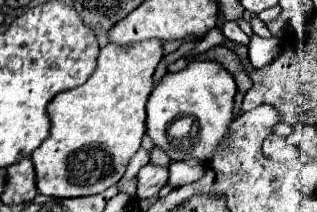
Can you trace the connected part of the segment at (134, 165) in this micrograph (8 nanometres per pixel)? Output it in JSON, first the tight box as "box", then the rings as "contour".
{"box":[121,147,150,180],"contour":[[[141,147],[135,154],[135,156],[130,160],[126,172],[121,180],[128,180],[132,179],[132,177],[135,177],[138,174],[140,168],[148,164],[149,161],[150,161],[149,153],[144,148]]]}

